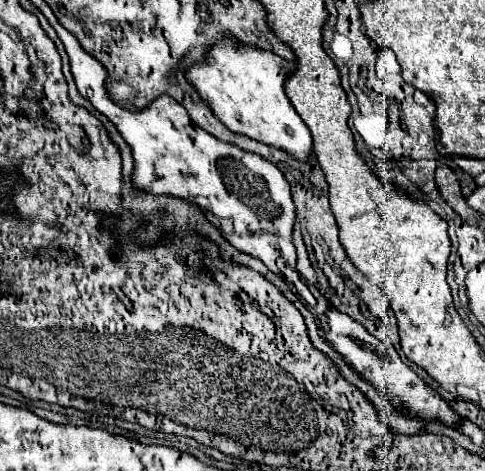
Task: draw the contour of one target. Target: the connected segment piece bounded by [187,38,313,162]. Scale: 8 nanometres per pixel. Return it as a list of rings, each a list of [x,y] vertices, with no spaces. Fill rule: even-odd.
[[[231,38],[223,40],[207,52],[205,64],[195,64],[187,78],[197,88],[203,100],[209,102],[213,114],[235,134],[249,136],[267,146],[279,148],[299,162],[313,156],[311,132],[297,116],[285,94],[285,80],[295,72],[295,62],[285,62],[281,56],[259,48],[239,48]],[[287,68],[287,70],[285,70]]]

